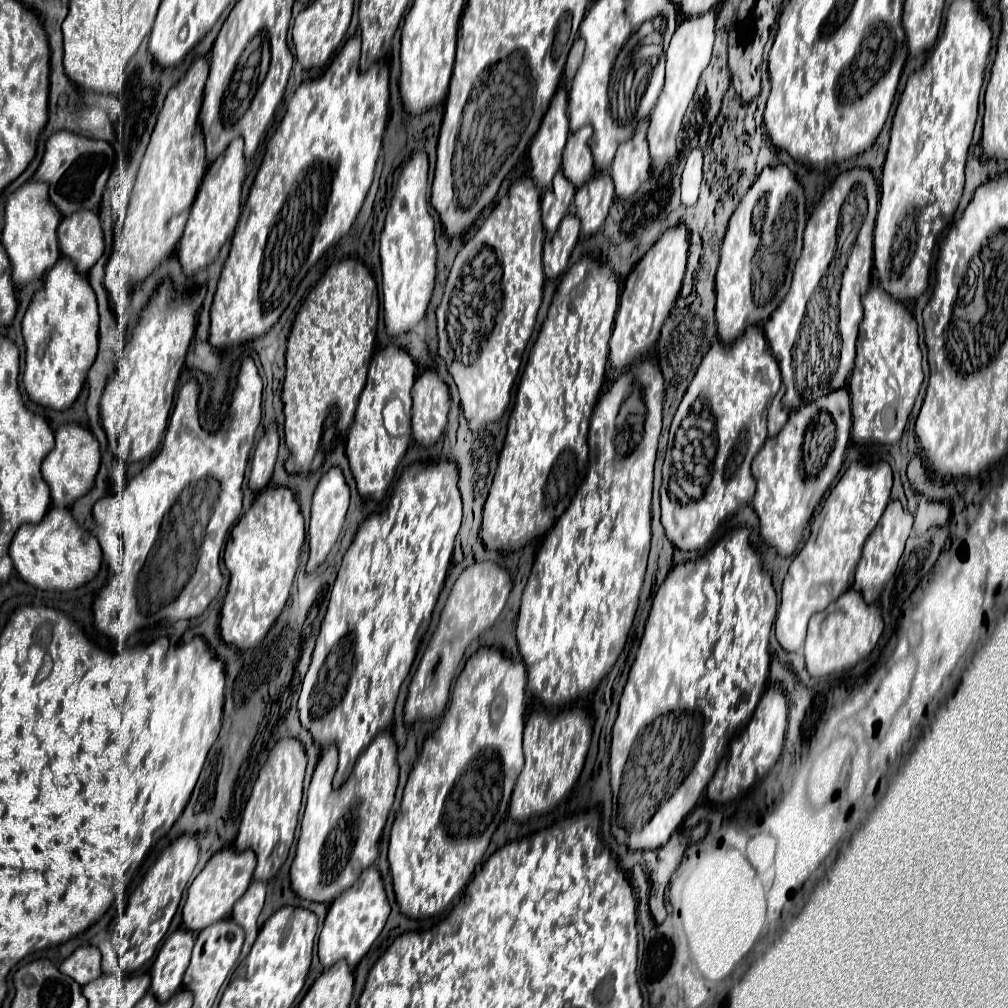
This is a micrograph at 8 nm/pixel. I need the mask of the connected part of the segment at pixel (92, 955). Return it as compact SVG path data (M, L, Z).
M95 945L77 947L63 963L61 973L75 979L79 985L87 985L89 981L101 975L101 953Z

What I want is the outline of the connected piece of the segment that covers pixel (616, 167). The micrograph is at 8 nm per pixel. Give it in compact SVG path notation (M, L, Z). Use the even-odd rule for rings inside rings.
M647 119L639 121L631 141L621 143L615 153L615 161L611 165L611 177L615 181L617 197L631 197L637 192L639 185L647 181L651 175L647 127L649 127Z

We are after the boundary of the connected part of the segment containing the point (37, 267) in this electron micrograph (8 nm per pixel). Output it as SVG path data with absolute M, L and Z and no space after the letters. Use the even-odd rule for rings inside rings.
M29 179L27 183L23 183L17 191L13 191L7 197L1 243L9 255L9 261L13 267L13 281L17 285L23 285L23 283L29 283L41 277L59 259L61 255L59 245L57 245L59 221L61 221L61 213L51 203L47 187L35 179Z

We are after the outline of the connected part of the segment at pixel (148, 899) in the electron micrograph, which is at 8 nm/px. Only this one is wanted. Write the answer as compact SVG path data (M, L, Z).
M181 835L162 851L155 865L145 873L139 887L129 897L127 909L123 917L117 921L115 931L113 931L113 947L117 951L119 967L125 973L139 969L145 961L153 957L157 945L165 937L169 923L179 907L183 889L197 865L197 857L199 857L197 841L191 835Z

